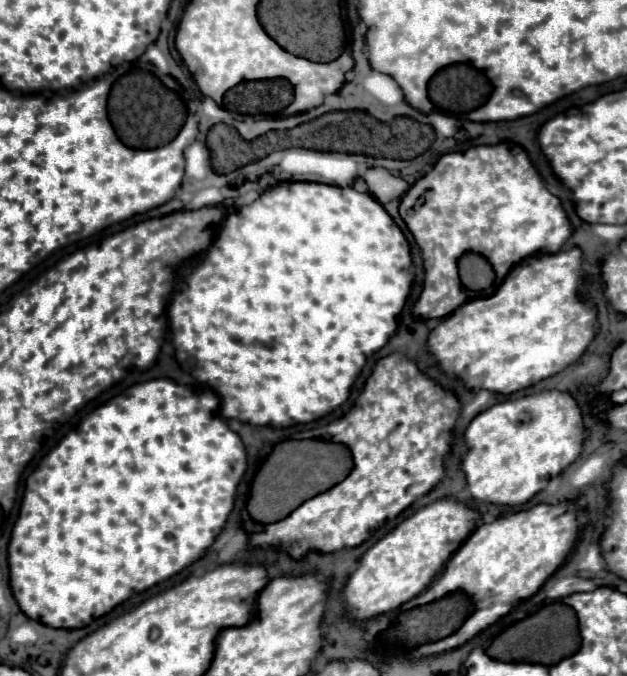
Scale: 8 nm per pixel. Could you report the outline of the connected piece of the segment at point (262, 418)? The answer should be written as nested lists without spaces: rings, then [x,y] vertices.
[[[285,182],[277,188],[263,192],[253,204],[243,206],[225,218],[225,226],[217,234],[207,256],[201,256],[199,264],[185,278],[187,286],[175,294],[167,316],[173,330],[177,360],[191,372],[195,380],[219,394],[223,418],[237,418],[247,424],[269,428],[287,428],[293,424],[307,424],[319,420],[349,398],[351,386],[361,374],[367,356],[383,348],[387,340],[395,334],[397,318],[407,302],[413,278],[415,276],[411,272],[409,242],[403,236],[401,228],[371,194],[357,192],[351,186],[339,188],[315,182]]]

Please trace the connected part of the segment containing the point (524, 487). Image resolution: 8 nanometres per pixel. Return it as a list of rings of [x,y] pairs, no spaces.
[[[547,390],[507,402],[499,402],[485,412],[481,412],[465,430],[467,456],[463,460],[463,470],[467,474],[467,486],[471,490],[473,502],[495,502],[519,506],[543,490],[553,476],[563,472],[581,454],[585,440],[585,426],[581,408],[569,392]]]

